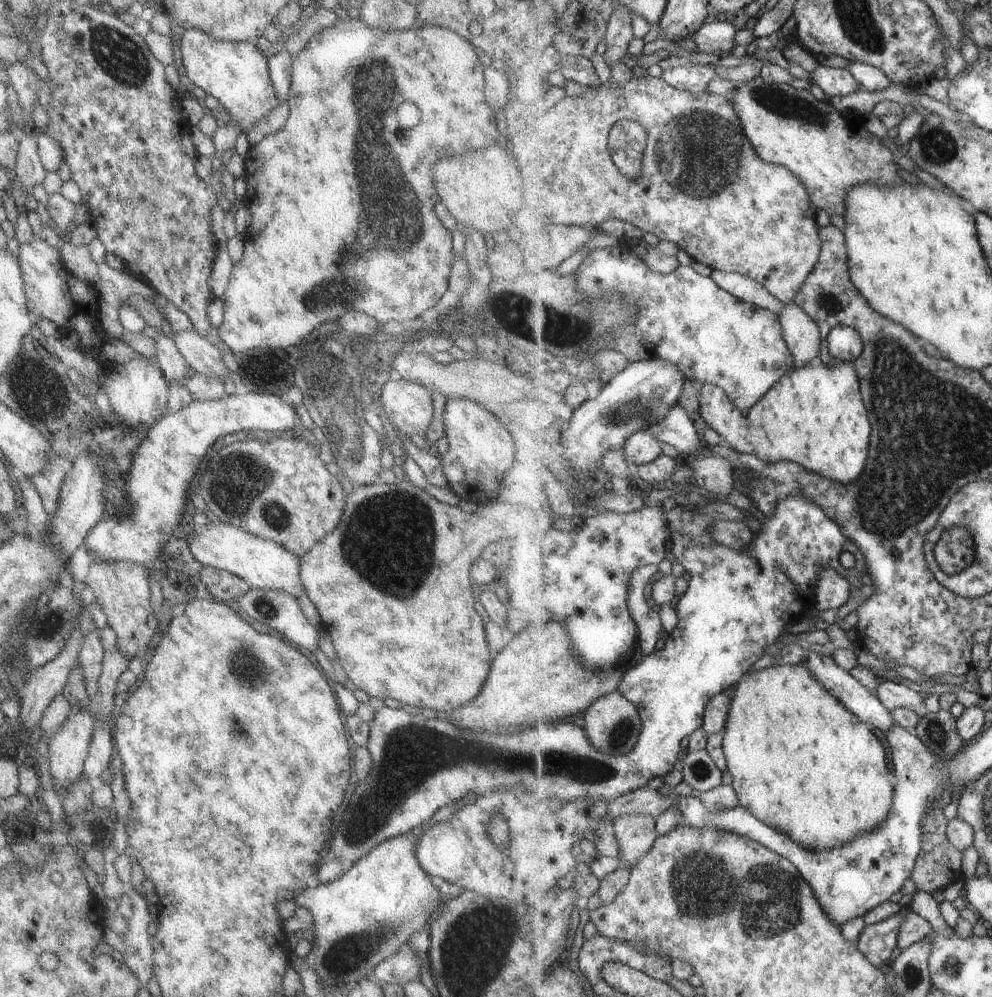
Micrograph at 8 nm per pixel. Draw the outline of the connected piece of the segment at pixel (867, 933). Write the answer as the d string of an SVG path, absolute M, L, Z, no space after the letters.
M897 913L887 920L866 925L860 932L857 948L875 966L891 963L898 952L898 936L907 914Z

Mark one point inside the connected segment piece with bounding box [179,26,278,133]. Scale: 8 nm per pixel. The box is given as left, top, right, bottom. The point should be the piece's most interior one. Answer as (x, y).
(235, 73)

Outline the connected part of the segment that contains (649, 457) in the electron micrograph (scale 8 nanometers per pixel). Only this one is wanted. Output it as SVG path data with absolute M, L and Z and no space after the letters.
M637 431L625 441L622 447L627 460L639 468L641 465L657 460L662 455L663 443L649 431Z

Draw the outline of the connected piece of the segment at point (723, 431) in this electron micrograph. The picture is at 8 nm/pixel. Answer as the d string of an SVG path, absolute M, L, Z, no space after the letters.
M840 362L836 367L821 363L795 368L783 377L748 413L741 412L719 385L703 385L699 391L700 414L707 426L743 454L754 454L768 464L791 461L811 472L838 483L851 484L863 474L870 458L872 424L870 410L862 397L860 378L853 363Z

